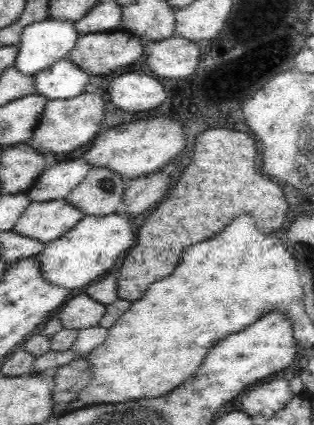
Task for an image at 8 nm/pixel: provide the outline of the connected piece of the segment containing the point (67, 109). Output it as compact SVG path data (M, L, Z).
M90 89L70 99L49 100L46 103L44 115L40 117L38 127L34 129L28 144L38 148L46 157L50 153L56 155L71 153L74 149L80 149L82 145L86 145L88 141L93 141L100 129L100 124L108 117L104 114L106 113L104 99L100 95L92 95L88 91Z

